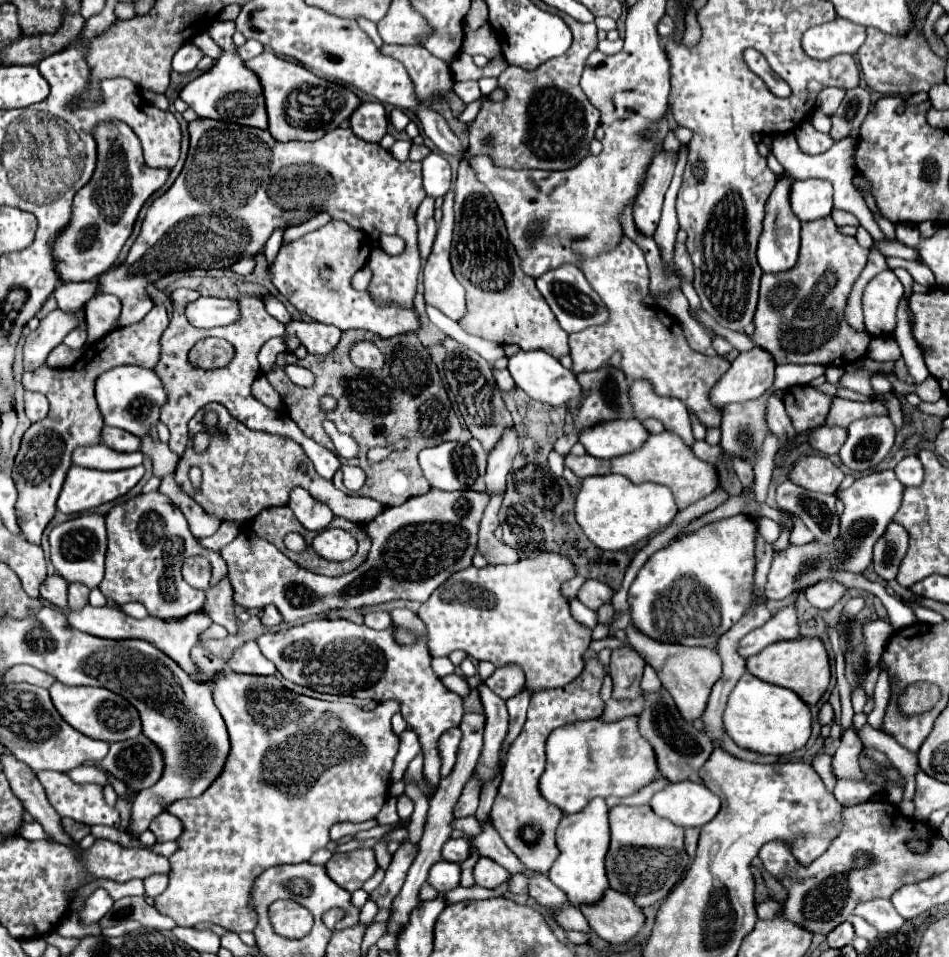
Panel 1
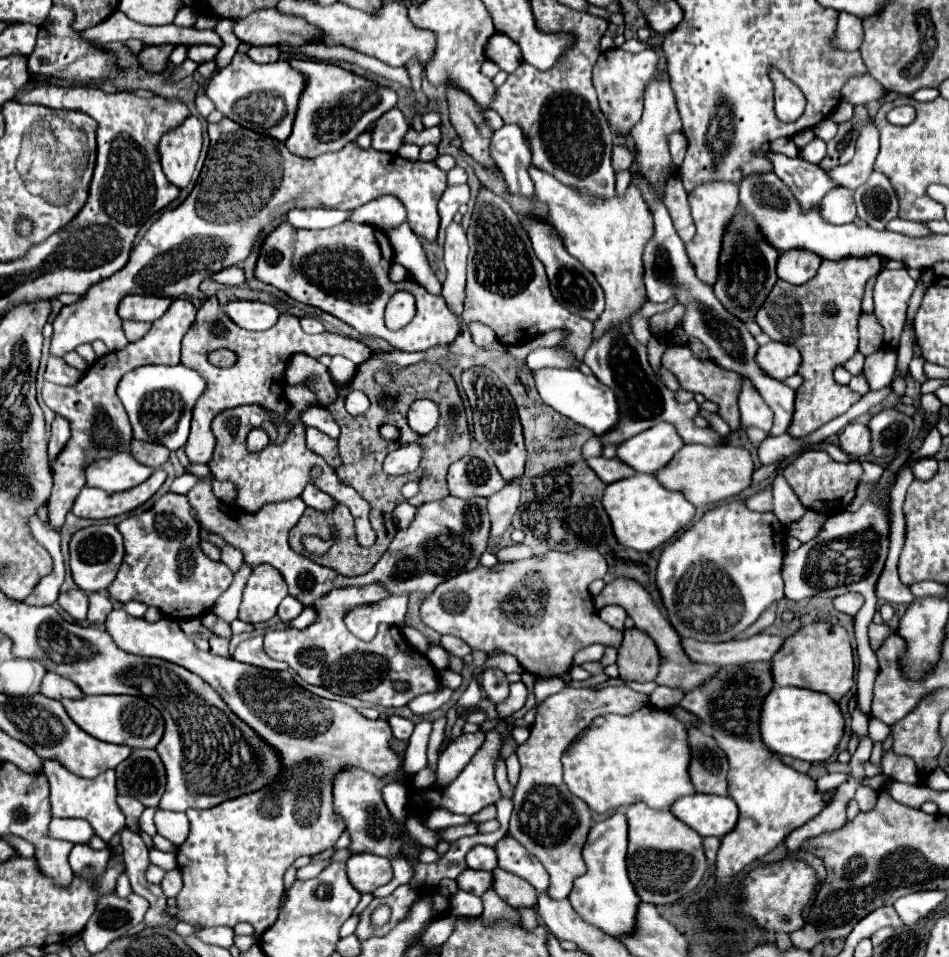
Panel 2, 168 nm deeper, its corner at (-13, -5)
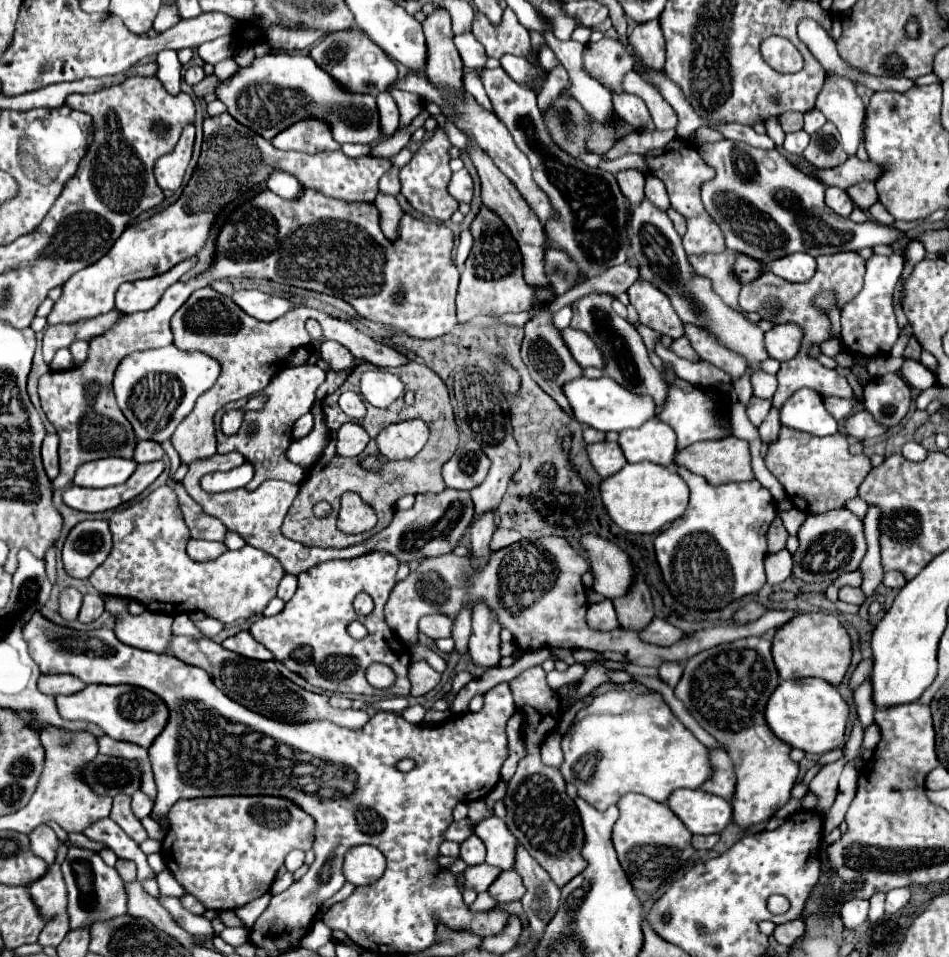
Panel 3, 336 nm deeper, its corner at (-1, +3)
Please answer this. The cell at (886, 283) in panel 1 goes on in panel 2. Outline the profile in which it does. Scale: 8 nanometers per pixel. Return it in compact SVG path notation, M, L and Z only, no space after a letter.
M884 269L874 285L874 315L884 327L884 343L888 347L898 347L904 323L908 301L916 289L914 279L906 269L890 271Z

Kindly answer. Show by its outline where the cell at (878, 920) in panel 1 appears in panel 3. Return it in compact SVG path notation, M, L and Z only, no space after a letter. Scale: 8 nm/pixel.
M850 899L842 907L842 921L846 929L856 929L868 919L868 901L866 899Z

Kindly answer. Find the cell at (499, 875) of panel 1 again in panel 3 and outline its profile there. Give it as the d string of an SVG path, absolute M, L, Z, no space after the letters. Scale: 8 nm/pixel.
M502 871L502 875L492 883L488 891L498 903L510 903L520 901L526 893L526 887L516 871Z

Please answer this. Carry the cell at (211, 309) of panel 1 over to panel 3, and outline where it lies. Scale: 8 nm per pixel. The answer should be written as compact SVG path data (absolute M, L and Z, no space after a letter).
M236 291L232 301L248 315L260 321L274 321L292 309L292 303L284 297L274 297L262 291Z

